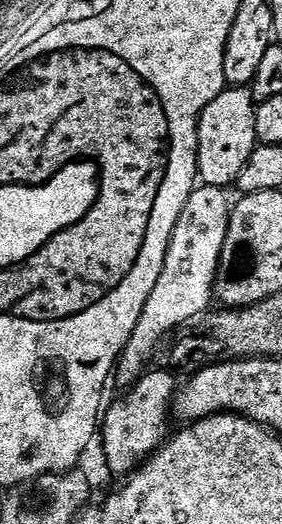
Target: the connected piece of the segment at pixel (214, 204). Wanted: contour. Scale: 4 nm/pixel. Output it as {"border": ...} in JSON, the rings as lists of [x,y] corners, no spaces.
{"border":[[[201,184],[192,190],[172,232],[162,275],[142,311],[142,319],[138,321],[134,335],[120,352],[120,359],[116,363],[114,381],[123,387],[135,385],[144,376],[149,368],[148,360],[159,347],[160,340],[162,345],[166,335],[209,312],[211,305],[208,304],[214,301],[216,268],[220,266],[222,247],[228,234],[228,221],[232,217],[232,205],[224,193],[227,192],[219,185]]]}

